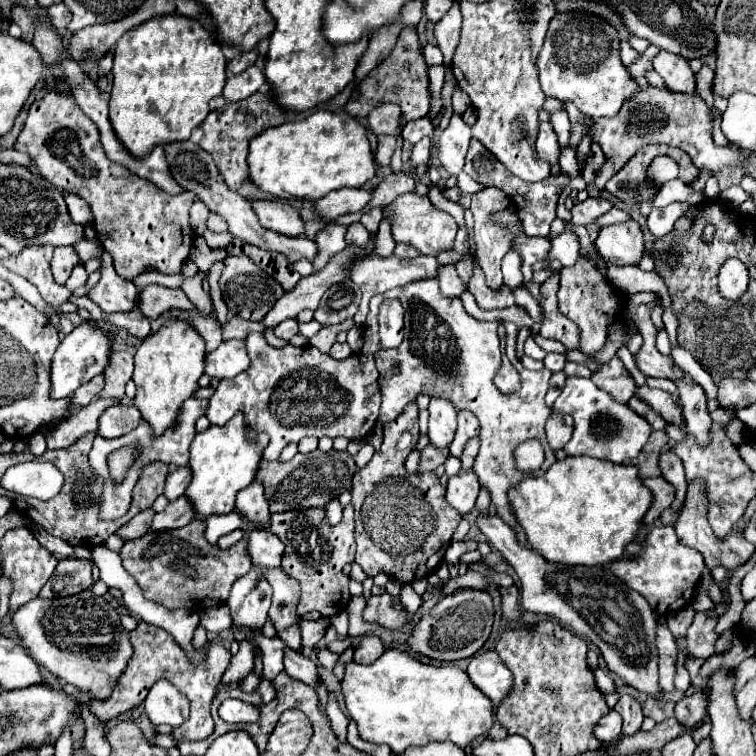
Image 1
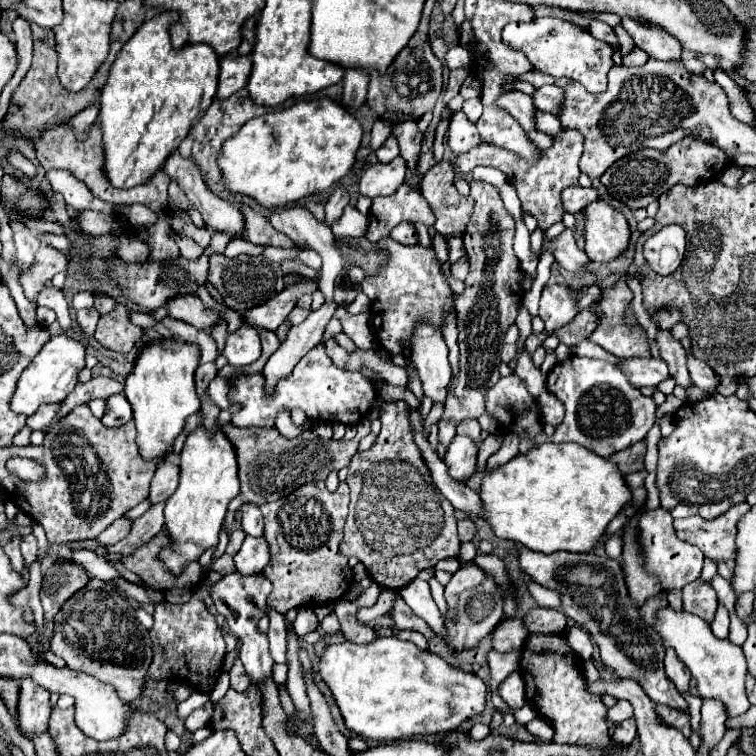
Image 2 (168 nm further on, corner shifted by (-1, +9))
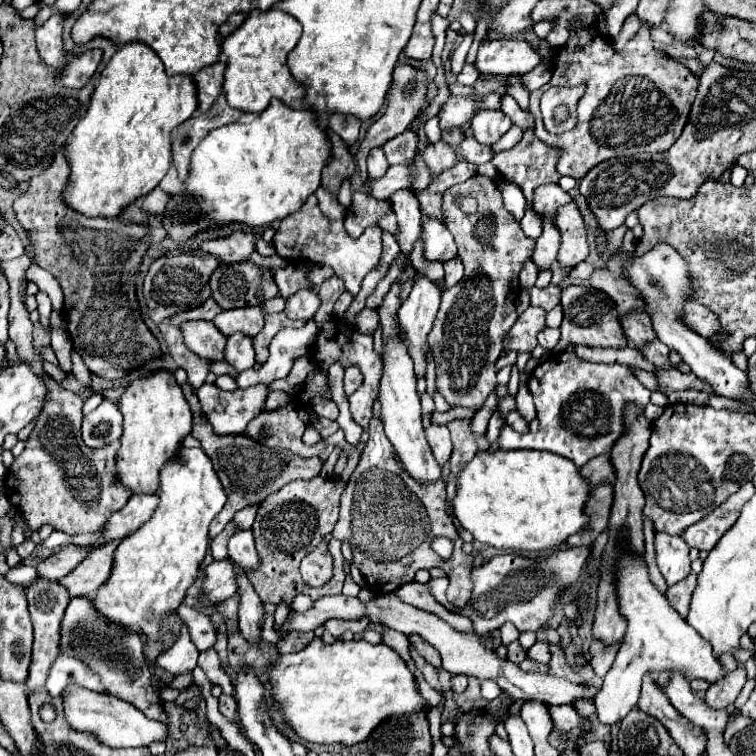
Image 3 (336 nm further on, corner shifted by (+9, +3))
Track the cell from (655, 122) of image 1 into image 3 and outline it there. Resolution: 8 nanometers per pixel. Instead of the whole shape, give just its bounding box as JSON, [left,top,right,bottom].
[530,28,698,180]

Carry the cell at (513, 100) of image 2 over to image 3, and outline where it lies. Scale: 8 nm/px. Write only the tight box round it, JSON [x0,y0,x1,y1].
[440,94,500,128]

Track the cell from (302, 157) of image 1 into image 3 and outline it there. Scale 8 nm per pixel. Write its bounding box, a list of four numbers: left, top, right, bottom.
[162,100,332,244]

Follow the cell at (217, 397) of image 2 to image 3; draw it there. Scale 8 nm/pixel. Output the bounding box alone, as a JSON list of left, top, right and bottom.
[236,320,318,388]

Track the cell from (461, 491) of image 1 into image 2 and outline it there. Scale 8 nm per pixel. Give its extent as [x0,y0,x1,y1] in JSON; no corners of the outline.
[444,436,476,480]

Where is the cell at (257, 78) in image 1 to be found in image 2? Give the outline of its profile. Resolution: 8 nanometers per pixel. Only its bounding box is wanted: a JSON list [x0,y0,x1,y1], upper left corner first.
[216,54,250,100]

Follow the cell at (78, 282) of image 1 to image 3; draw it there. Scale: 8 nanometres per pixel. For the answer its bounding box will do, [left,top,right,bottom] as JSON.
[35,292,53,329]

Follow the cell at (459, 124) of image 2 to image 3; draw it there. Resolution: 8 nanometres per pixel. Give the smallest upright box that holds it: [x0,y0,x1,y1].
[458,136,492,164]

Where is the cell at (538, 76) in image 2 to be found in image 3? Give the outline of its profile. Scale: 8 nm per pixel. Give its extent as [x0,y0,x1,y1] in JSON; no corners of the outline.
[457,64,478,85]

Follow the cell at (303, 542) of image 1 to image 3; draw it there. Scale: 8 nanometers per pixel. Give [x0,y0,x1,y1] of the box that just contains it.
[246,476,346,606]

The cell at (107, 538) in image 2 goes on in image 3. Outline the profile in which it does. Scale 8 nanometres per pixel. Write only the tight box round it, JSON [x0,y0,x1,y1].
[38,546,92,580]

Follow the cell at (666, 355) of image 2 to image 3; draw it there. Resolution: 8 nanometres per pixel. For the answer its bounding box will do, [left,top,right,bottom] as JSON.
[622,312,658,350]

